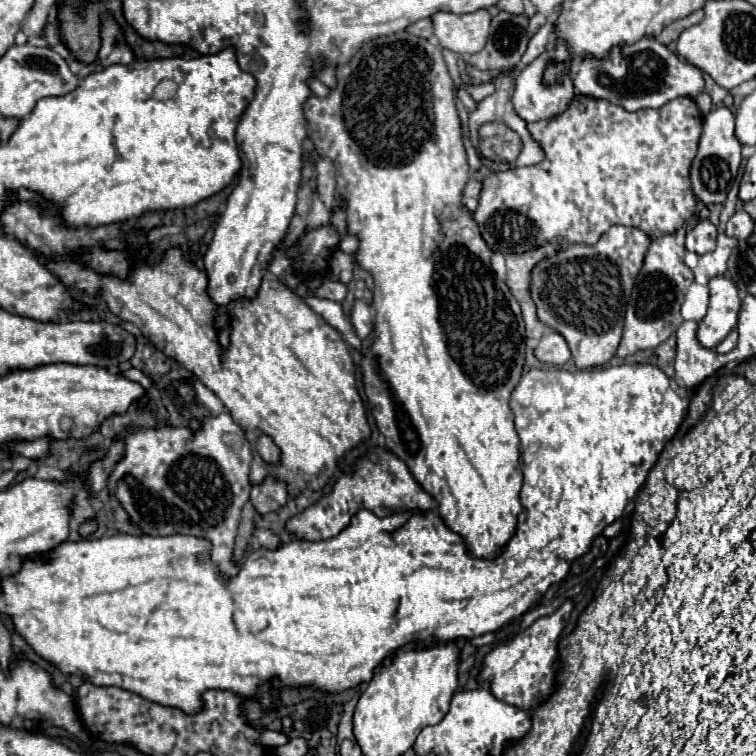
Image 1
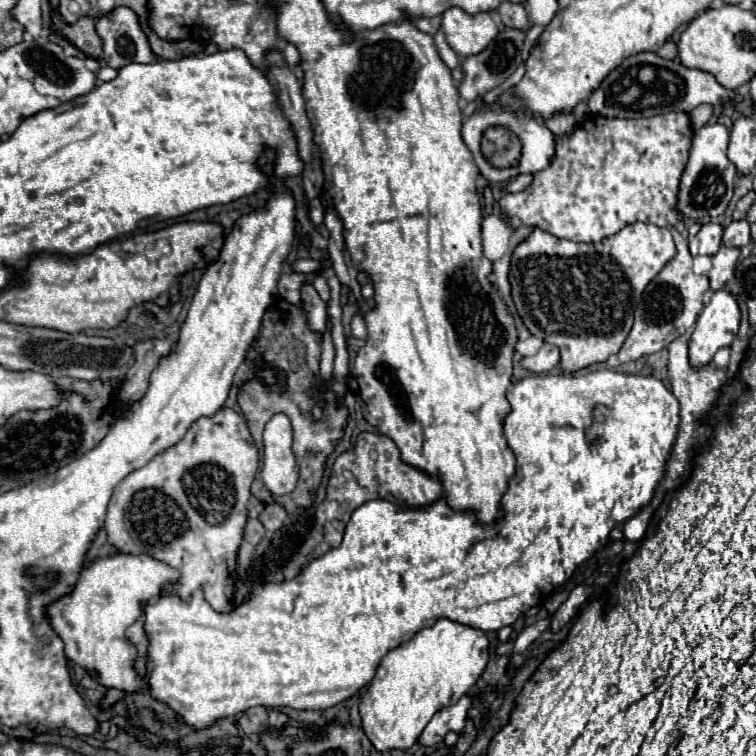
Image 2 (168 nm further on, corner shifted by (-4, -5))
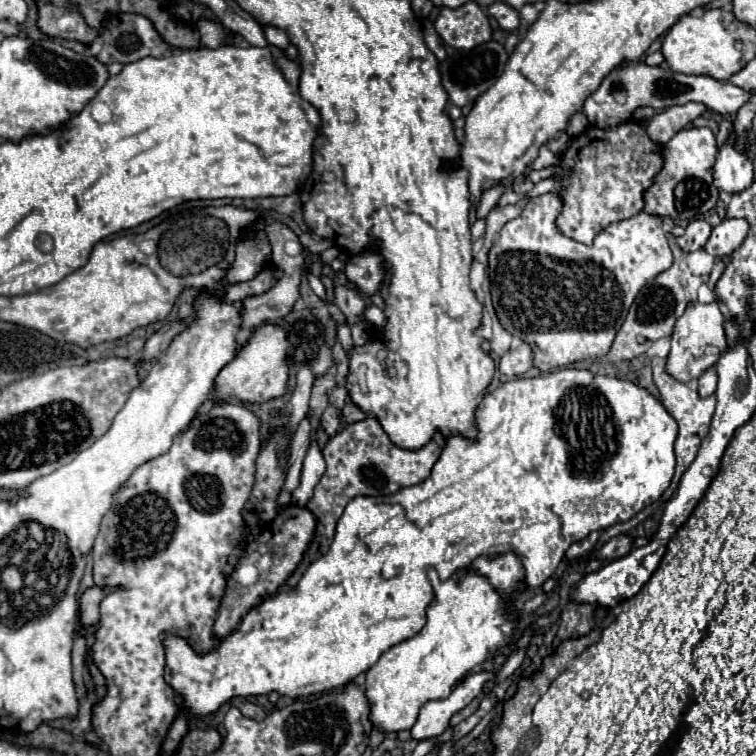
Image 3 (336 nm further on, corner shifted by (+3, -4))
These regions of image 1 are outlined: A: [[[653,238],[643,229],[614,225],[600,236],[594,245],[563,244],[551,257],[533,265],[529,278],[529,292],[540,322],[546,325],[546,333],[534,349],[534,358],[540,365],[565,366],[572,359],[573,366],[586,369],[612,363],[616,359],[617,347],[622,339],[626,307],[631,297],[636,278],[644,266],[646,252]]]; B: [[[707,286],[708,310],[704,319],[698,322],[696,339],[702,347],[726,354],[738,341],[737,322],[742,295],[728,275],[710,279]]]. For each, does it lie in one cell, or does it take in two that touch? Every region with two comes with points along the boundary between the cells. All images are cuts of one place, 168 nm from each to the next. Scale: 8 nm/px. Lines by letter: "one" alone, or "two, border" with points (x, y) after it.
A: two, border (548, 329), (555, 330), (564, 339), (571, 358)
B: two, border (736, 328), (725, 337), (715, 348)

